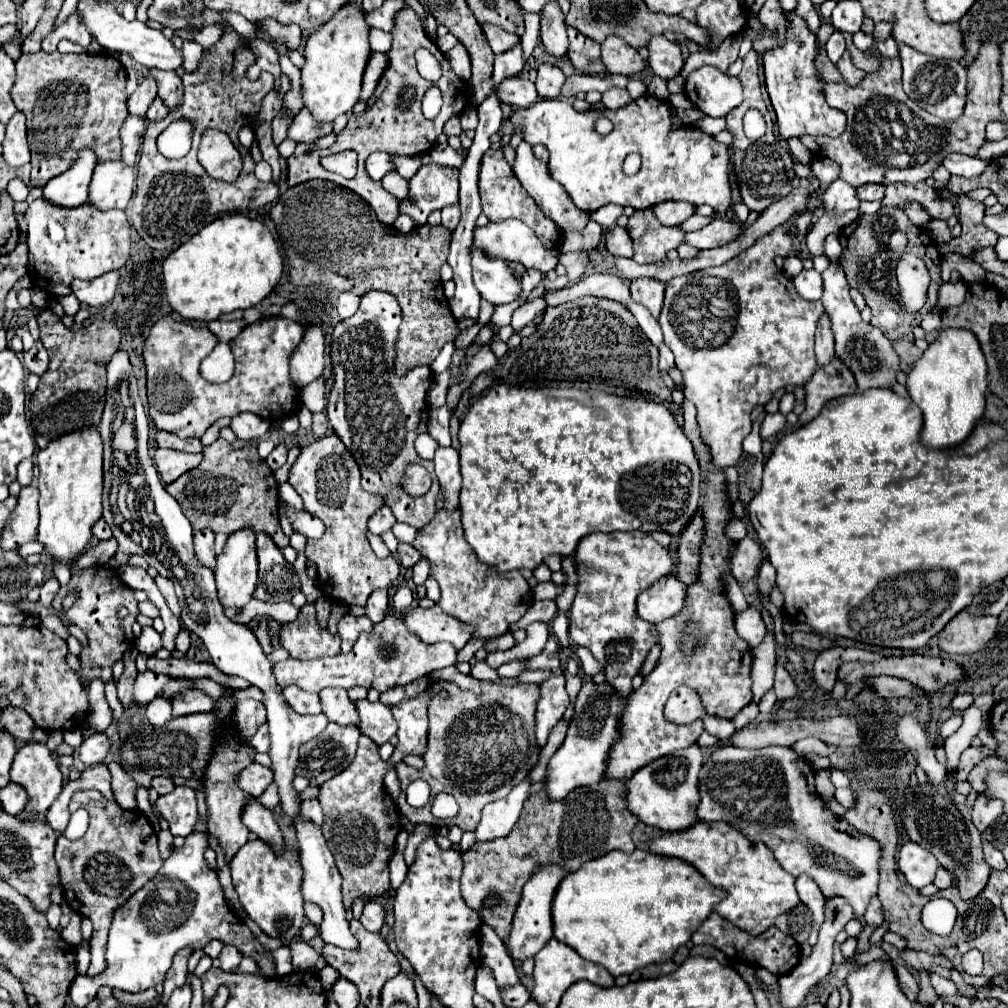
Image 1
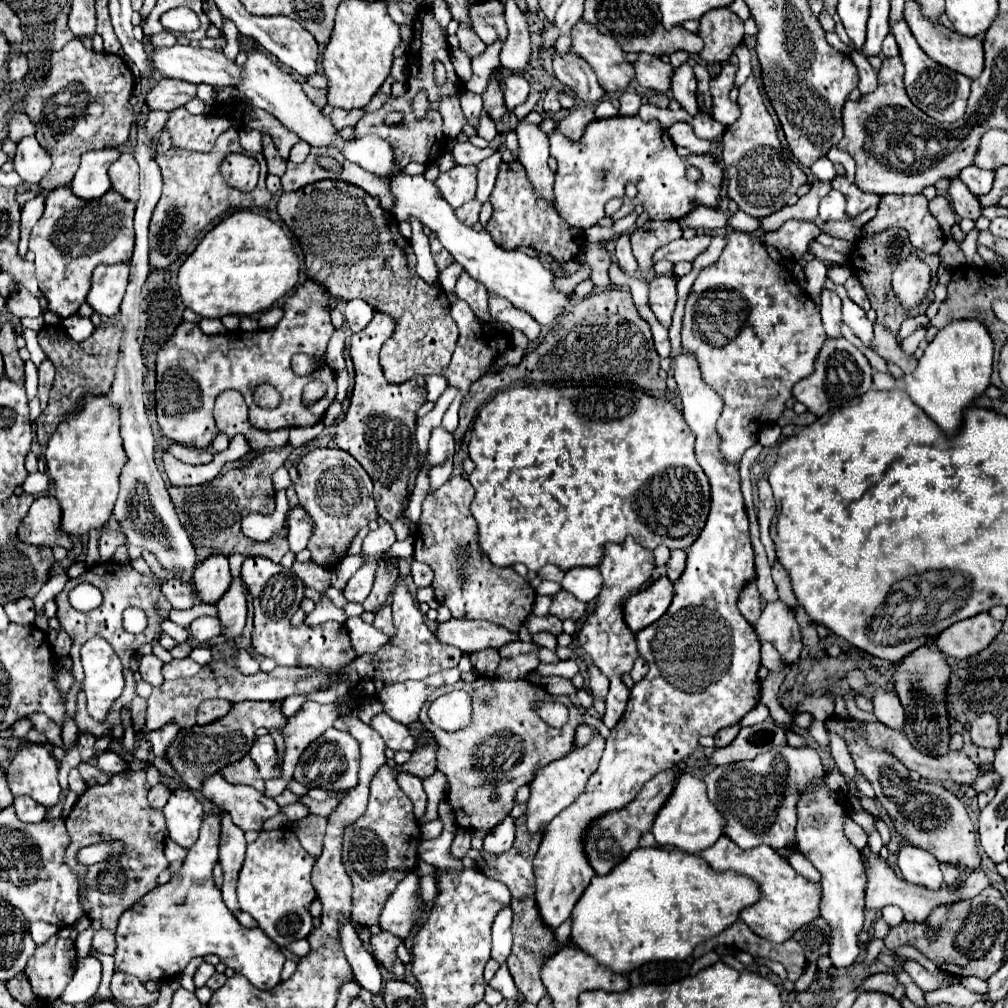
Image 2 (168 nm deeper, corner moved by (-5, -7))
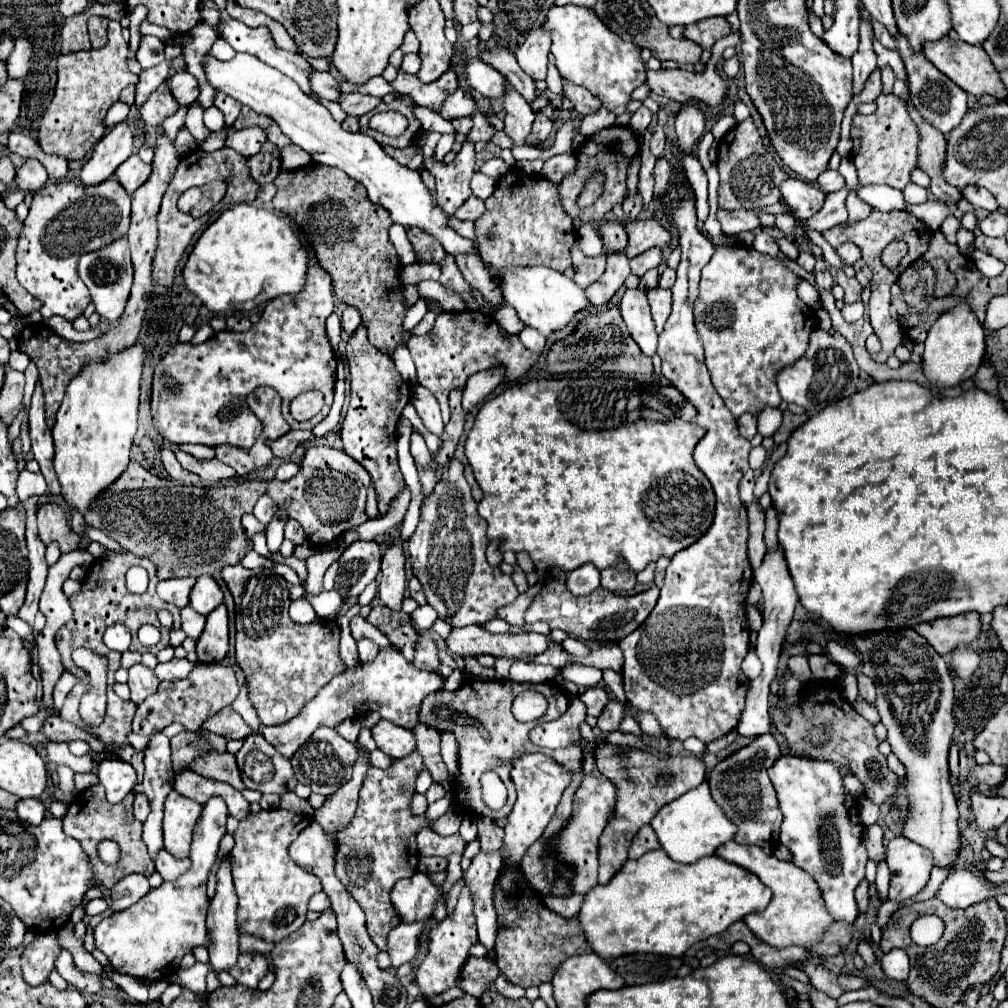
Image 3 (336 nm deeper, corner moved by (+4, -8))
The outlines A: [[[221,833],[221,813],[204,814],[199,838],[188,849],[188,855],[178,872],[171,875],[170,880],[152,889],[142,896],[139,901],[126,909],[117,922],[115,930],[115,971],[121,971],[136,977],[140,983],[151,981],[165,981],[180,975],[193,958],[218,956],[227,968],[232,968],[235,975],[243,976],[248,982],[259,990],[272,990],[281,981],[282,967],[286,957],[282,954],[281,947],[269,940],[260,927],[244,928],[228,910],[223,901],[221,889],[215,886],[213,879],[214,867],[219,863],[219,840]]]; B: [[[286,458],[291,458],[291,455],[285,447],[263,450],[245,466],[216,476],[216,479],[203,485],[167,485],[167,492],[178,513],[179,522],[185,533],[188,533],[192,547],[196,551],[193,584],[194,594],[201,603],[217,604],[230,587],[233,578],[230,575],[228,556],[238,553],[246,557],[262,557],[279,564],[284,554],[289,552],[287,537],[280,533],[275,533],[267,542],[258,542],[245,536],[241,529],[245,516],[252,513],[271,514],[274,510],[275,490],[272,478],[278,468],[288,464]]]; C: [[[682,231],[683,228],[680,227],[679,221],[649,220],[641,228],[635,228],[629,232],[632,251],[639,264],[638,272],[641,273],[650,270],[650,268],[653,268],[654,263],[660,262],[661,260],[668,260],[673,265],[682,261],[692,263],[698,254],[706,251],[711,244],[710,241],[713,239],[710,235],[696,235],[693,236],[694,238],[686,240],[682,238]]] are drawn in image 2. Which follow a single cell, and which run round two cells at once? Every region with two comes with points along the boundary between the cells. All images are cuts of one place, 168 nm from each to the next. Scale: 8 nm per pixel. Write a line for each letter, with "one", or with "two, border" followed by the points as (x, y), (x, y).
A: one
B: two, border (227, 557), (221, 554), (214, 554), (195, 565)
C: two, border (681, 238), (674, 239), (662, 246), (651, 257), (653, 263)

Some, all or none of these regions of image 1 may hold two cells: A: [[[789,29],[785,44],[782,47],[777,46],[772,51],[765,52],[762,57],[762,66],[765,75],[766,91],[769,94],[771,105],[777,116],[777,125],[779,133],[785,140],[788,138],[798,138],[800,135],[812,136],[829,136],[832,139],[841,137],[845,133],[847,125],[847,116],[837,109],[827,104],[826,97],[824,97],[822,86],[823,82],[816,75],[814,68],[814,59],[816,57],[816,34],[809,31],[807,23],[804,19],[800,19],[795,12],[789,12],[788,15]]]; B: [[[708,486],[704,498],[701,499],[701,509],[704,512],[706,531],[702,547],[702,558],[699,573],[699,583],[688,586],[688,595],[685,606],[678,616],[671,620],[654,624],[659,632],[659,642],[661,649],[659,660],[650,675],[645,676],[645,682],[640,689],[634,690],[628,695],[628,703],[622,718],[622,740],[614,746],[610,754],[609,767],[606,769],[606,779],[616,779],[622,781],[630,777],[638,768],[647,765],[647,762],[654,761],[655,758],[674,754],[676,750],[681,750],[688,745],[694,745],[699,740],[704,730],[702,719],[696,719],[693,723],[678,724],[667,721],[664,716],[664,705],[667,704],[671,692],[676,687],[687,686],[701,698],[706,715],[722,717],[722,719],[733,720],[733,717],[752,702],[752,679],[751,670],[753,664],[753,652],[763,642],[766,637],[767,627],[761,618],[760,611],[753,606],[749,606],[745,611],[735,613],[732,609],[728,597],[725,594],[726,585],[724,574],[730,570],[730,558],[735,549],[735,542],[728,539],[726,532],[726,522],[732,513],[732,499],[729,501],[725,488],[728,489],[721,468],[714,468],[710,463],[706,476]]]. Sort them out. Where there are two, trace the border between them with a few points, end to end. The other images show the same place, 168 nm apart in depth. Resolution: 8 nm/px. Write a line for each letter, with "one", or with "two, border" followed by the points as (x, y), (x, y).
A: one
B: two, border (736, 614), (733, 621), (734, 630), (752, 649)

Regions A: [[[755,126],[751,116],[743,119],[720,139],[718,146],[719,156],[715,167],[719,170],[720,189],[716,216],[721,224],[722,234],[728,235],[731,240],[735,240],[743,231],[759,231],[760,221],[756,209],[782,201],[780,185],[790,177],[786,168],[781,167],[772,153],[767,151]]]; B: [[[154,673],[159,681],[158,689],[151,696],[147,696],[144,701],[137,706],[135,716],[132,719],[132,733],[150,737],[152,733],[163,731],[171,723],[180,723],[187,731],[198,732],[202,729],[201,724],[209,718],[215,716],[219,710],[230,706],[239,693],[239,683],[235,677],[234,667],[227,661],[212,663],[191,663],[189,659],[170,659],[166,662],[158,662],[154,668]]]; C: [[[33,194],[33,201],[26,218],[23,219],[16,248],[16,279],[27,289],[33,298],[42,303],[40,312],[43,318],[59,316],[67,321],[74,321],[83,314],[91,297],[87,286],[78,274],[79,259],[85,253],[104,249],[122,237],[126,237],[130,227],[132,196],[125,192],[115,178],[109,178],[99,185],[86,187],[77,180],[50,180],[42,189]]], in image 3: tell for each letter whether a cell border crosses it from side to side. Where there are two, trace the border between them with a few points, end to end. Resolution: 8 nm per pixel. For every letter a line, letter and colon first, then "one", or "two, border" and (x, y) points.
A: two, border (719, 208), (737, 208), (755, 210)
B: two, border (194, 665), (188, 675), (183, 678), (159, 682)
C: one

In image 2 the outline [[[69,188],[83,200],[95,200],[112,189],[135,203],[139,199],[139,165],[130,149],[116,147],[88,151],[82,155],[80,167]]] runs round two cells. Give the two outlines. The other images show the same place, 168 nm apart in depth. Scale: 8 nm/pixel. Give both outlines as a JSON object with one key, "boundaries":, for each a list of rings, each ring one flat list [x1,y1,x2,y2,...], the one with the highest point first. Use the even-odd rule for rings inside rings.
{"boundaries":[[[102,148,81,157,80,167,69,188,83,200,95,200,111,189,110,166,120,159,124,148]],[[124,149,120,159,110,166,109,176,112,190,133,203,139,199,139,165,132,150]]]}

